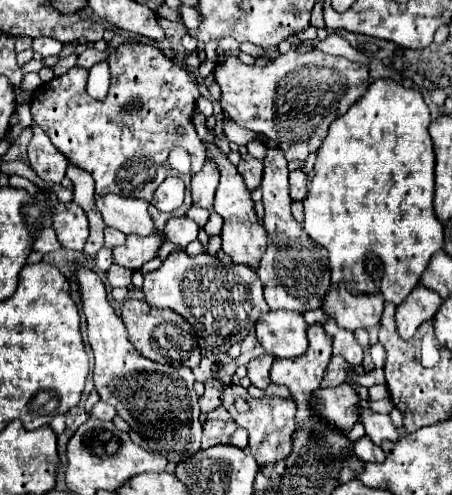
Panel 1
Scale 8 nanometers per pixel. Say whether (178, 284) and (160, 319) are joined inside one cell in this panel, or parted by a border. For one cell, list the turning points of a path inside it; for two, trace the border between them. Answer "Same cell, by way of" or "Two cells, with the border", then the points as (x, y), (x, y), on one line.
Two cells, with the border (144, 300), (154, 308), (172, 309), (174, 310), (174, 312), (180, 313), (195, 328), (196, 336), (199, 340), (200, 350), (203, 355)

